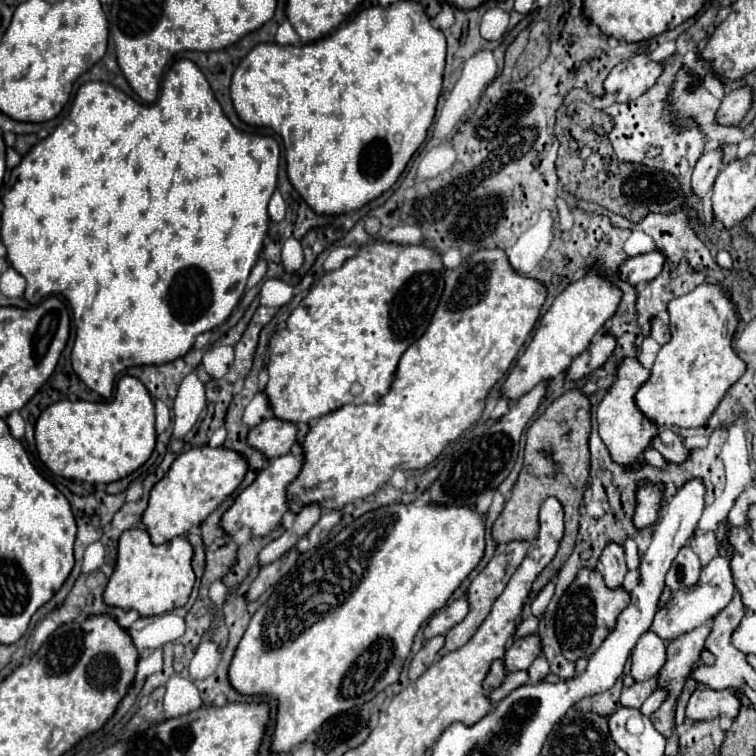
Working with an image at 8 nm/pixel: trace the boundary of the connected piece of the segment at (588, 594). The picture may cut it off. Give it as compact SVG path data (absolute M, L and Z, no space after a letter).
M580 569L576 579L570 583L566 593L560 597L556 611L556 637L562 647L562 655L568 661L576 661L580 657L590 657L598 645L612 633L618 615L622 609L630 605L630 593L624 587L608 589L604 577L596 569Z

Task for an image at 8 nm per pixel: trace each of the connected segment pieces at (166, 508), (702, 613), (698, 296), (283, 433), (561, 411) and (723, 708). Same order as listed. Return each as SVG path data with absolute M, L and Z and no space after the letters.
M194 447L194 449L178 455L174 459L174 463L170 465L168 473L152 487L148 507L142 515L142 523L146 525L150 541L154 545L162 545L174 537L186 535L194 525L200 525L240 485L244 475L246 475L246 461L242 461L242 457L238 457L238 453L234 453L232 449L226 449L226 447L216 447L216 449Z
M722 553L702 569L696 585L672 591L668 603L656 611L650 631L656 633L662 641L674 641L676 637L704 625L708 619L720 613L732 601L732 595L734 595L734 581L730 577L730 553Z
M698 285L698 289L672 299L668 313L672 337L662 345L648 381L640 385L634 401L660 427L704 427L724 393L746 371L746 363L732 349L738 315L718 285Z
M276 417L264 419L260 425L250 429L246 443L260 451L266 459L286 455L296 443L296 425Z
M570 389L562 397L558 397L526 431L526 449L524 449L524 465L518 475L516 485L510 491L510 497L492 525L492 539L500 543L510 541L532 541L532 523L534 515L546 497L556 497L564 507L564 537L560 541L560 549L554 561L546 567L544 573L532 585L530 599L534 599L540 589L558 573L564 561L570 557L574 549L574 541L578 535L578 507L582 503L584 489L588 485L590 473L590 453L588 453L588 437L590 437L590 399L580 389Z
M696 689L688 699L686 719L704 721L704 719L720 717L720 715L728 715L734 719L742 705L734 691L736 689L724 689L724 691L714 691L714 689L698 691Z

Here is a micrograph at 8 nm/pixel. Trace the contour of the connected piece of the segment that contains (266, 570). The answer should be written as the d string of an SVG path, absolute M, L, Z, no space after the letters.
M290 549L290 551L284 553L278 561L270 563L270 565L264 565L264 567L260 569L258 577L252 581L252 585L250 585L248 593L246 593L246 599L248 599L248 601L254 601L254 599L258 599L270 585L278 583L278 581L282 579L282 575L286 575L288 569L296 563L296 559L298 559L298 551L296 551L296 549Z

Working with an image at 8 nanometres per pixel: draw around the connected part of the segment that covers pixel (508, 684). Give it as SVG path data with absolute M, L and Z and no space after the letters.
M522 671L522 673L508 673L506 679L502 681L500 687L496 687L488 697L492 703L498 703L502 697L506 697L508 693L512 693L516 687L528 683L528 671Z

